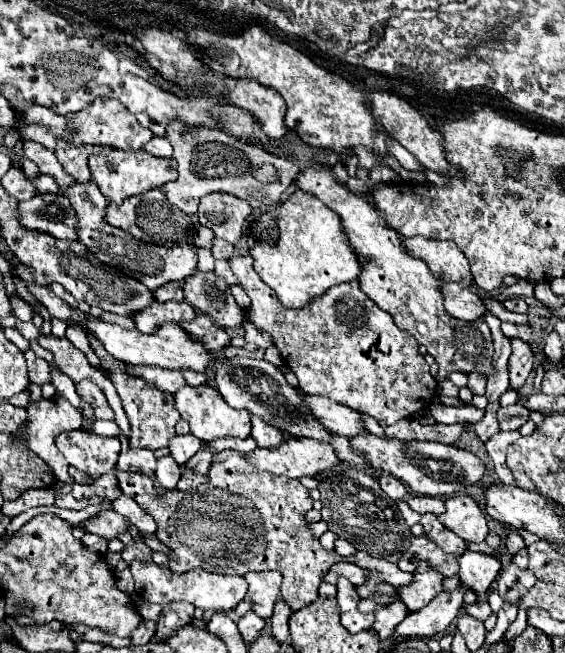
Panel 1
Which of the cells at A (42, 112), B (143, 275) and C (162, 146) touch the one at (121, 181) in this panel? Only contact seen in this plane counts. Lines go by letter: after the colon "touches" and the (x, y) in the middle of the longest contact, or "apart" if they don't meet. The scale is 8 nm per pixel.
A: touches (124, 149)
B: touches (100, 190)
C: touches (155, 155)

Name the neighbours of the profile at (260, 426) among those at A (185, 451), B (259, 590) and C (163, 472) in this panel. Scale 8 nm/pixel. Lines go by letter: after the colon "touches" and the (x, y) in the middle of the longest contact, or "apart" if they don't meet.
A: apart
B: apart
C: apart

